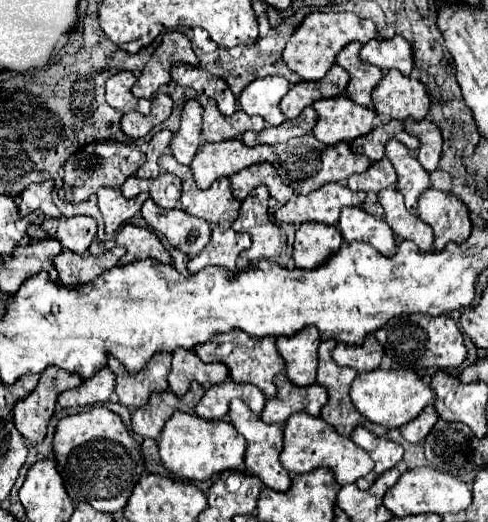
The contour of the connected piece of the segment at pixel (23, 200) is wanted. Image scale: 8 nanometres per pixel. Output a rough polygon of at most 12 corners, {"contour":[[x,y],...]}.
{"contour":[[54,181],[26,187],[20,193],[20,215],[44,211],[60,217],[50,197]]}

